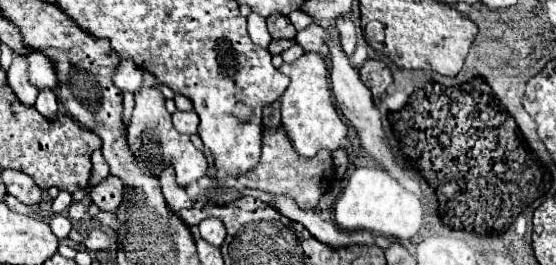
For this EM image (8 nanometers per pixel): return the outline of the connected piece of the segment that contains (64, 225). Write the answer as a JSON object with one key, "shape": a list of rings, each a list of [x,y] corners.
{"shape":[[[63,213],[53,215],[51,221],[49,221],[49,225],[51,225],[53,233],[57,235],[57,239],[65,239],[65,237],[69,235],[69,231],[71,231],[71,221],[69,221],[69,217],[63,215]]]}

